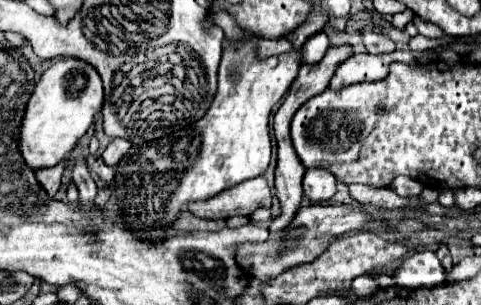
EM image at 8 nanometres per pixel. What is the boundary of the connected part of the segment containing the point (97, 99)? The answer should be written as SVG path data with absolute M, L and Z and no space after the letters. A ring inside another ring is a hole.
M58 59L48 67L36 83L22 117L18 147L26 165L36 171L64 161L76 147L76 141L94 123L94 115L102 111L102 101L102 79L88 63L80 59Z

